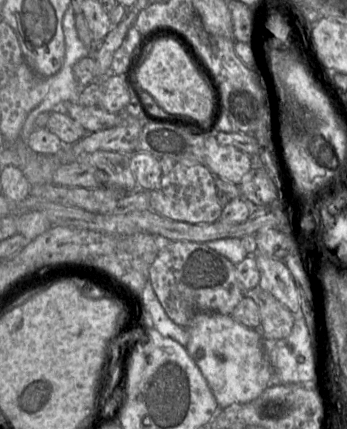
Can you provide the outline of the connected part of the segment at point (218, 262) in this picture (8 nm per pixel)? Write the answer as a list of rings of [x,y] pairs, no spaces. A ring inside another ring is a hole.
[[[170,241],[150,266],[149,281],[170,319],[187,327],[200,312],[232,313],[245,295],[236,278],[235,265],[206,243]]]

